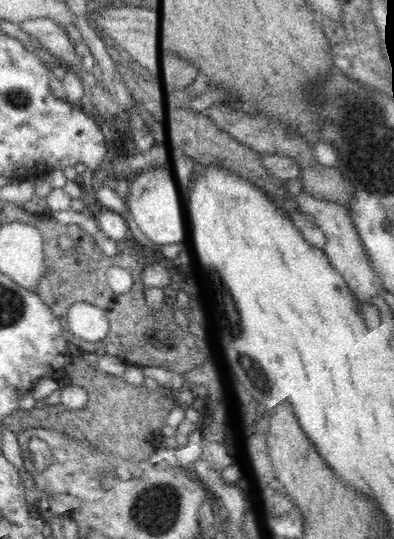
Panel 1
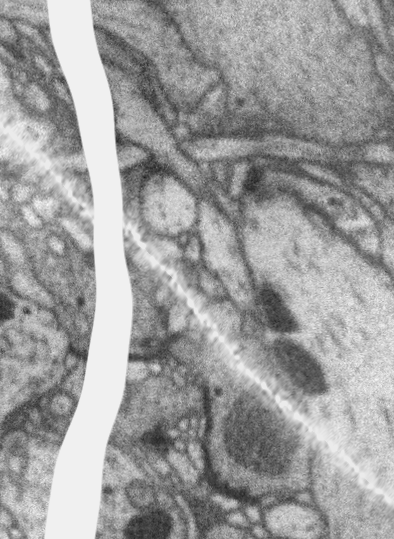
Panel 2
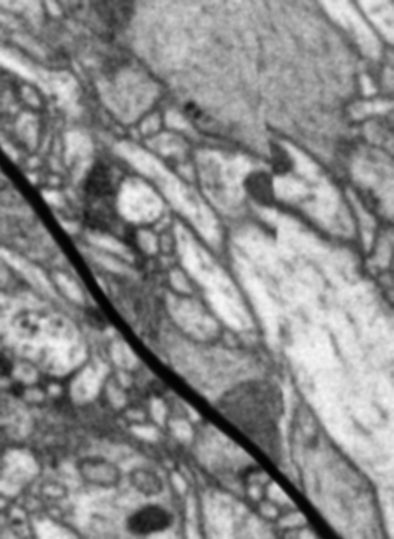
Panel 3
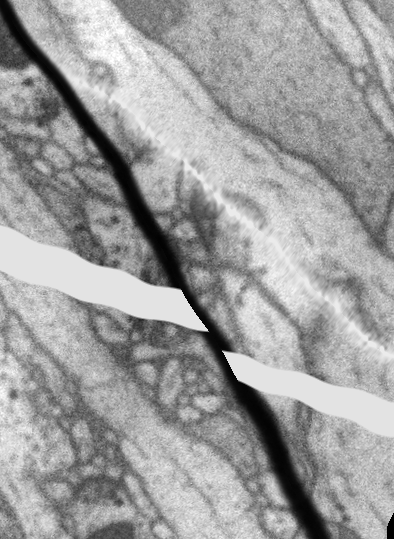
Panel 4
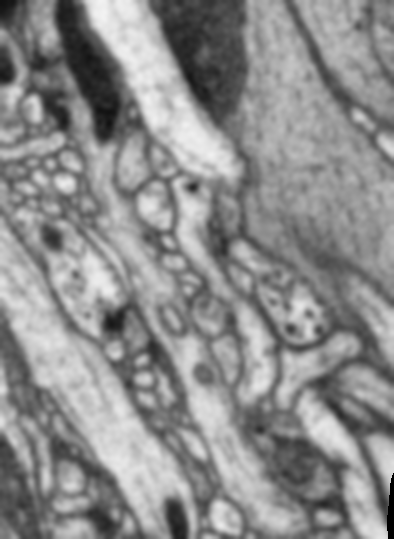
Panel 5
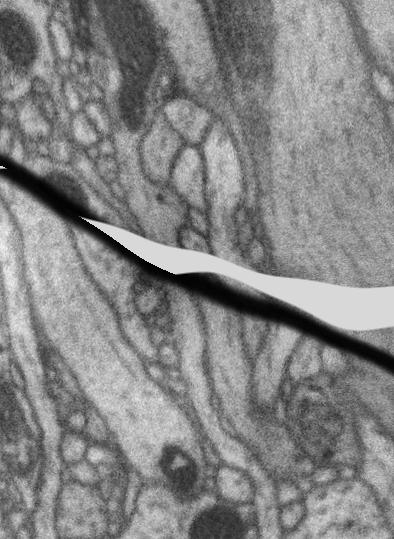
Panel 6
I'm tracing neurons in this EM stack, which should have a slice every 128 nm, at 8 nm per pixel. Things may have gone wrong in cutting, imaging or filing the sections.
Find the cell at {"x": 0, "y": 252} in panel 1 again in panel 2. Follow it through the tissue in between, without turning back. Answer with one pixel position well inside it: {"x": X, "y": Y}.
{"x": 21, "y": 279}

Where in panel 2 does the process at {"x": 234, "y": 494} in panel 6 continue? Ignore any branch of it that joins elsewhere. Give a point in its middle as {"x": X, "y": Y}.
{"x": 287, "y": 521}

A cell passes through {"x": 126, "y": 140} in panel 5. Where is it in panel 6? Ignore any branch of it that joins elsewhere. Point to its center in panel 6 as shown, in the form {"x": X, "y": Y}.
{"x": 161, "y": 143}

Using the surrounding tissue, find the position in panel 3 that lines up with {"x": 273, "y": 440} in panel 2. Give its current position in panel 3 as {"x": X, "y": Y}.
{"x": 257, "y": 431}

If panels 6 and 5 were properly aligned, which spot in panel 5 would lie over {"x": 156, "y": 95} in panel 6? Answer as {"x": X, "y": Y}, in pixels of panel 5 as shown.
{"x": 127, "y": 133}

